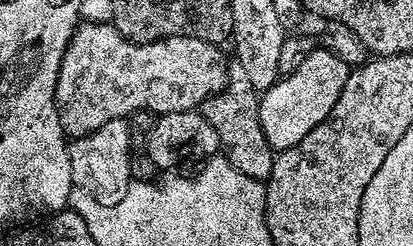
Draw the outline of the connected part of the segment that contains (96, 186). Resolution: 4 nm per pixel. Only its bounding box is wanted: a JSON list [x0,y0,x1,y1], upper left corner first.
[68,117,134,205]

